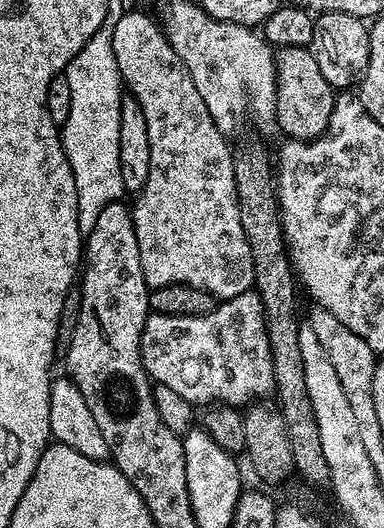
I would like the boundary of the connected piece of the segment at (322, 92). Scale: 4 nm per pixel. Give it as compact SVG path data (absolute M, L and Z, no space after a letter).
M285 47L275 53L275 78L277 79L277 103L274 124L292 141L311 141L320 137L329 127L329 115L337 96L336 90L321 75L314 52L308 47Z

